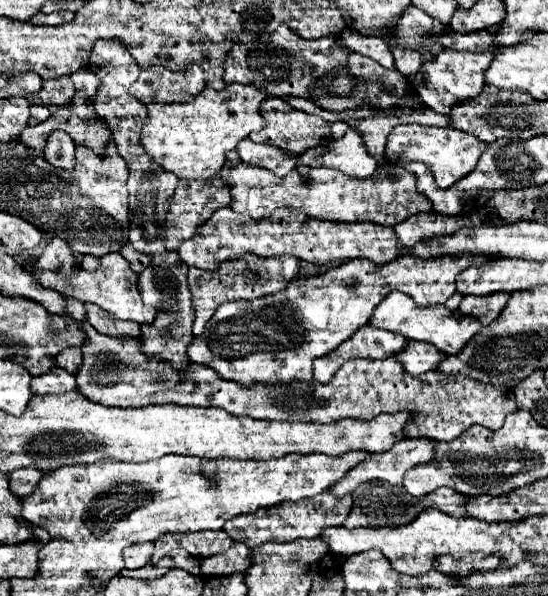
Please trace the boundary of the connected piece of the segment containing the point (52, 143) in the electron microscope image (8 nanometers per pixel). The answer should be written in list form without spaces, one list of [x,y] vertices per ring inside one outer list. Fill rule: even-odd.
[[[52,132],[44,148],[44,158],[60,170],[72,170],[72,166],[76,164],[72,138],[66,132]]]

